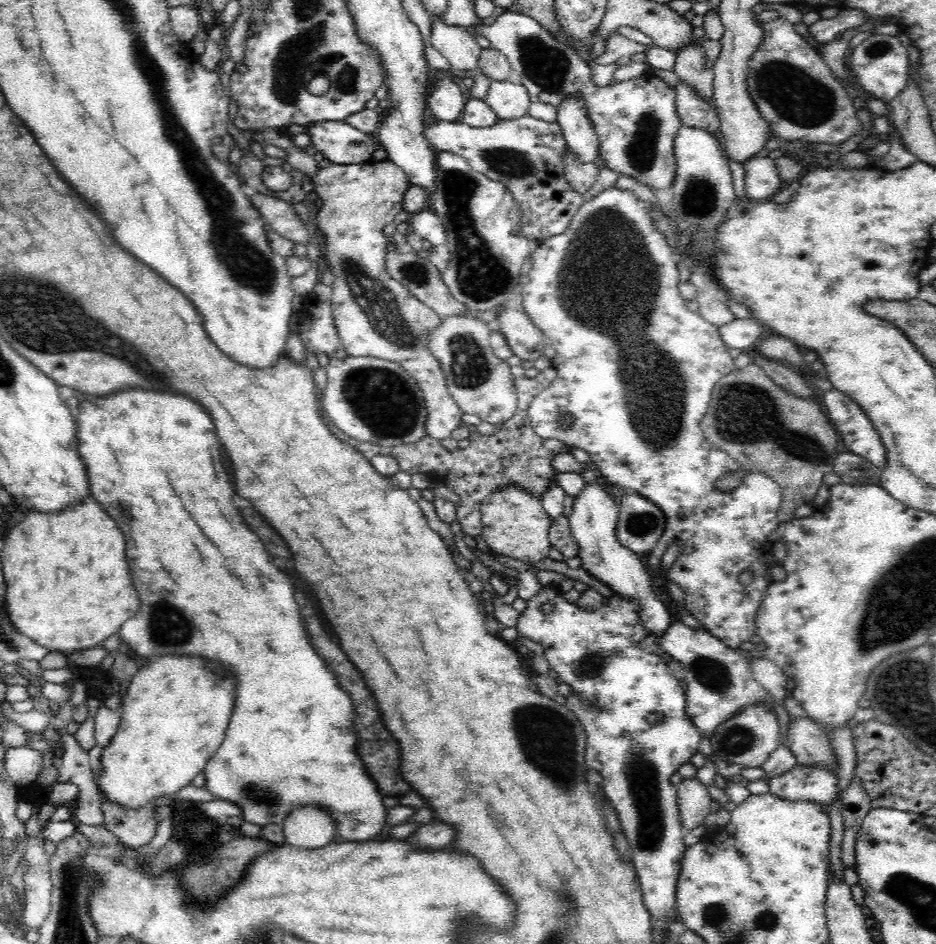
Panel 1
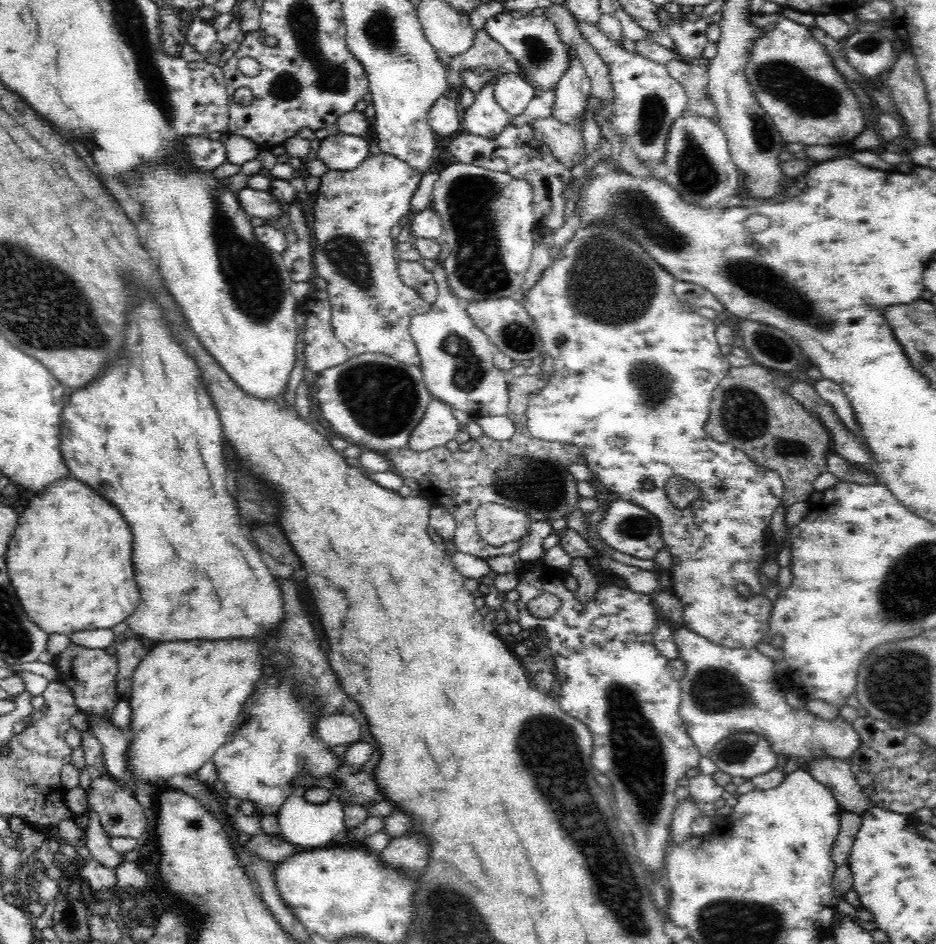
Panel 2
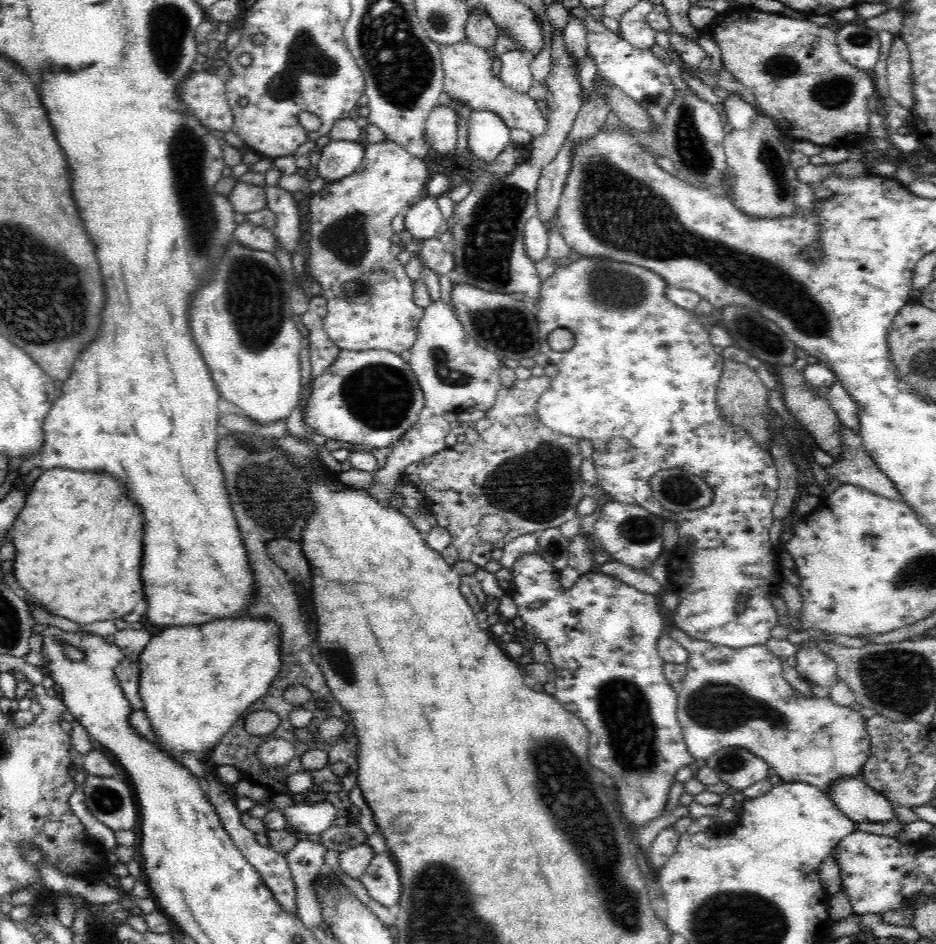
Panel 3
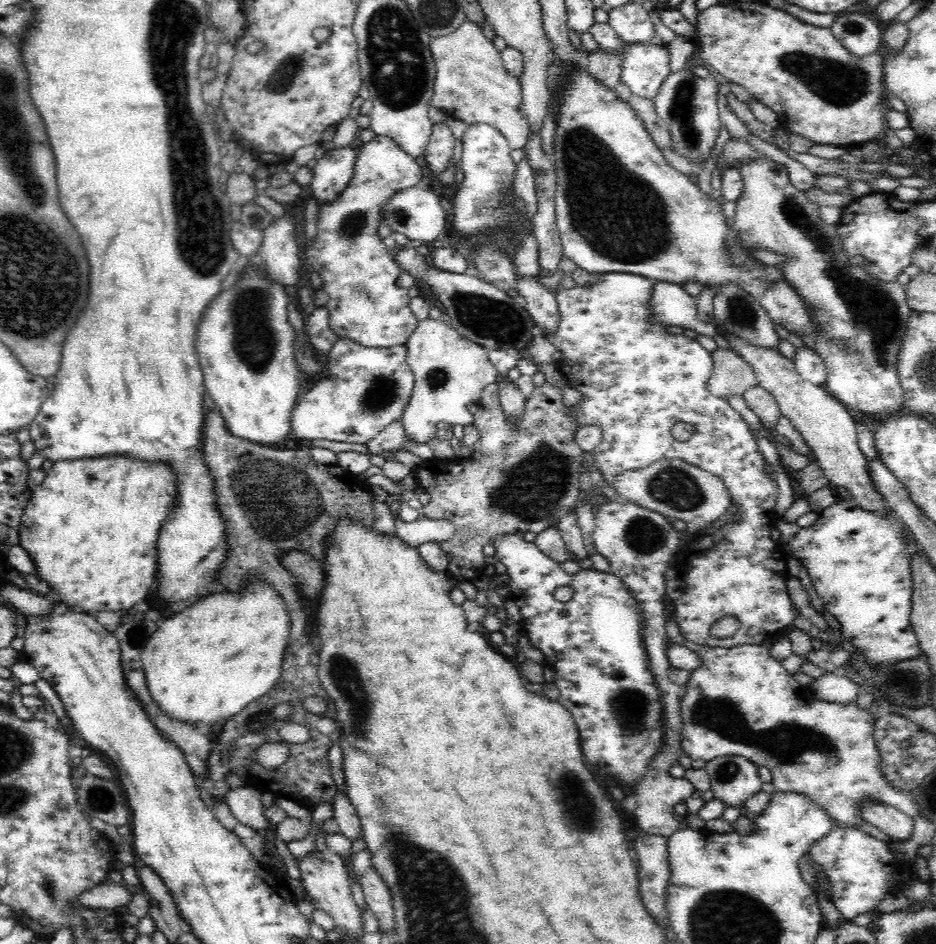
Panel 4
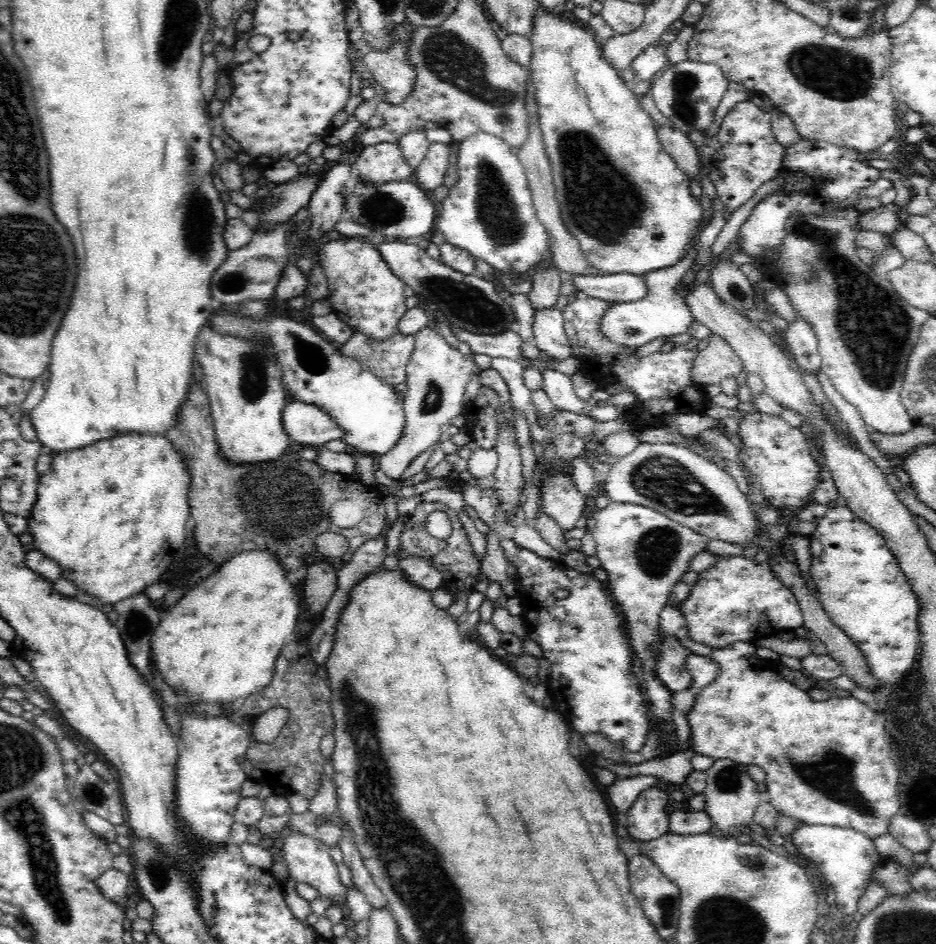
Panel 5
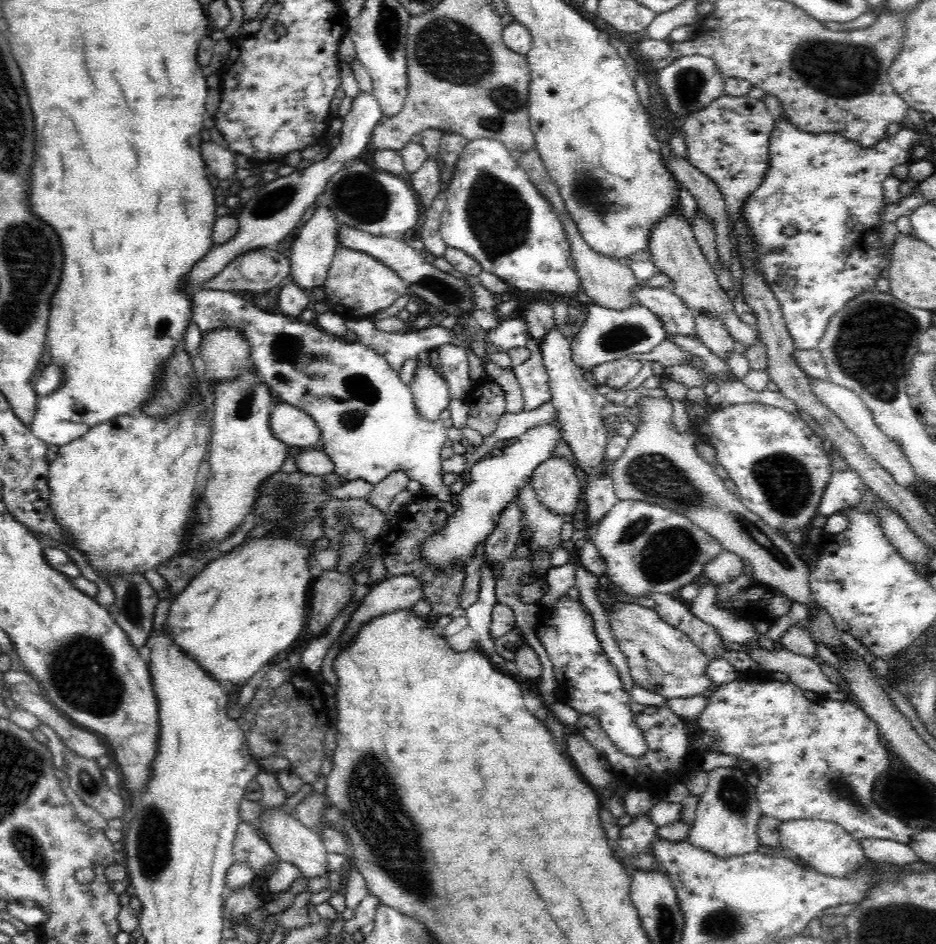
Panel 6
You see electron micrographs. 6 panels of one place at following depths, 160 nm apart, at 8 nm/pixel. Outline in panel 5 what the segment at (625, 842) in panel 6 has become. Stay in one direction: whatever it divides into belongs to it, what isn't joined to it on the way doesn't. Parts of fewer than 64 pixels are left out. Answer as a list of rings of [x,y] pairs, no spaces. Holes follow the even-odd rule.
[[[650,787],[643,790],[627,812],[628,833],[638,842],[657,840],[669,833],[669,814],[666,808],[672,795],[664,788]]]

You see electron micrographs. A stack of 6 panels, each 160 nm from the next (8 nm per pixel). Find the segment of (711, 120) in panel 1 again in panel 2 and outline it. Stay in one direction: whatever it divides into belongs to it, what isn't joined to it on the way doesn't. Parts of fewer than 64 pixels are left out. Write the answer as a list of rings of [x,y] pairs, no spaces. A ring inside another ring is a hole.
[[[675,59],[665,65],[670,76],[677,80],[687,92],[686,114],[715,118],[717,108],[707,95],[708,67],[704,64],[686,64]]]

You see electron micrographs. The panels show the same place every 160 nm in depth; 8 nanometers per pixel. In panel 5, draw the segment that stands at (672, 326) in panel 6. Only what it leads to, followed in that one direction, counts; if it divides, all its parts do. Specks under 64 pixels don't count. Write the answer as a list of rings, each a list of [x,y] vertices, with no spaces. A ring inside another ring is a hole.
[[[628,272],[600,276],[574,274],[572,278],[577,291],[586,292],[594,298],[614,301],[614,304],[642,300],[648,294],[643,276]]]

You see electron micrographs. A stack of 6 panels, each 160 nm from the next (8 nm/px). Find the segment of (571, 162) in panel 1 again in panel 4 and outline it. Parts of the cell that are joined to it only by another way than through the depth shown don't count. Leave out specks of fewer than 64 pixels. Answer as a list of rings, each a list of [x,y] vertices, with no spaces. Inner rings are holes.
[[[466,20],[448,36],[431,37],[430,51],[436,63],[434,96],[430,106],[443,109],[448,116],[463,120],[468,126],[474,123],[490,124],[508,139],[511,150],[522,149],[527,144],[530,121],[520,111],[520,79],[506,70],[501,52],[486,38],[481,27]]]

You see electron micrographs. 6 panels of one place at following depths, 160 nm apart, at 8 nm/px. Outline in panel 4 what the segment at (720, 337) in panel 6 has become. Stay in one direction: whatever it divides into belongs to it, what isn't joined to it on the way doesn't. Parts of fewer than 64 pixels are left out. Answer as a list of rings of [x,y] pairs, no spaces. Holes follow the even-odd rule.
[[[717,348],[712,353],[714,369],[708,380],[712,395],[728,400],[730,396],[742,397],[744,392],[758,386],[758,377],[736,352]]]

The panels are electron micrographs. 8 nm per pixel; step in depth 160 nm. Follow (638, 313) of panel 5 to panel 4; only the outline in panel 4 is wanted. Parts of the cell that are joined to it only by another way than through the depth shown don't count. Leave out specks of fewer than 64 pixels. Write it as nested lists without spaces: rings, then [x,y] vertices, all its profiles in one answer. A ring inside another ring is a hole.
[[[656,282],[650,311],[652,321],[660,321],[666,326],[676,325],[685,329],[696,330],[699,334],[714,338],[721,334],[714,323],[700,321],[697,317],[696,300],[682,288],[672,282]]]

